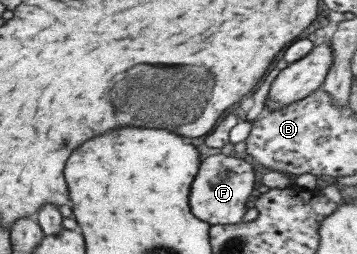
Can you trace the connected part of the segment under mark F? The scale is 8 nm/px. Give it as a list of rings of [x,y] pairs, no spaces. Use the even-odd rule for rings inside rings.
[[[229,149],[206,157],[192,185],[193,213],[211,225],[240,224],[249,211],[249,197],[255,183],[255,171],[245,159],[237,159]]]

